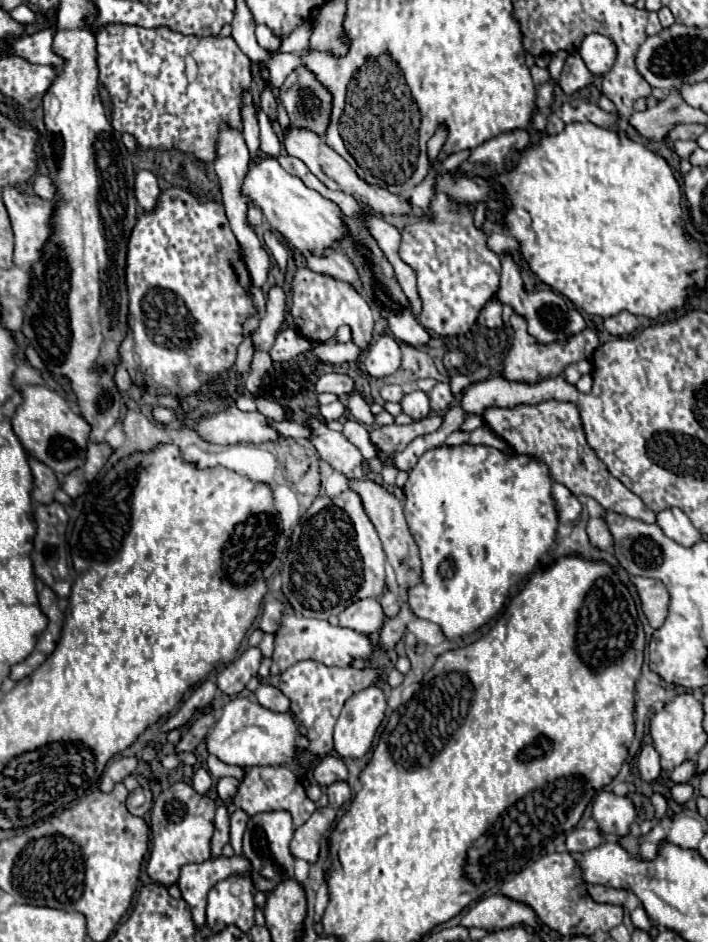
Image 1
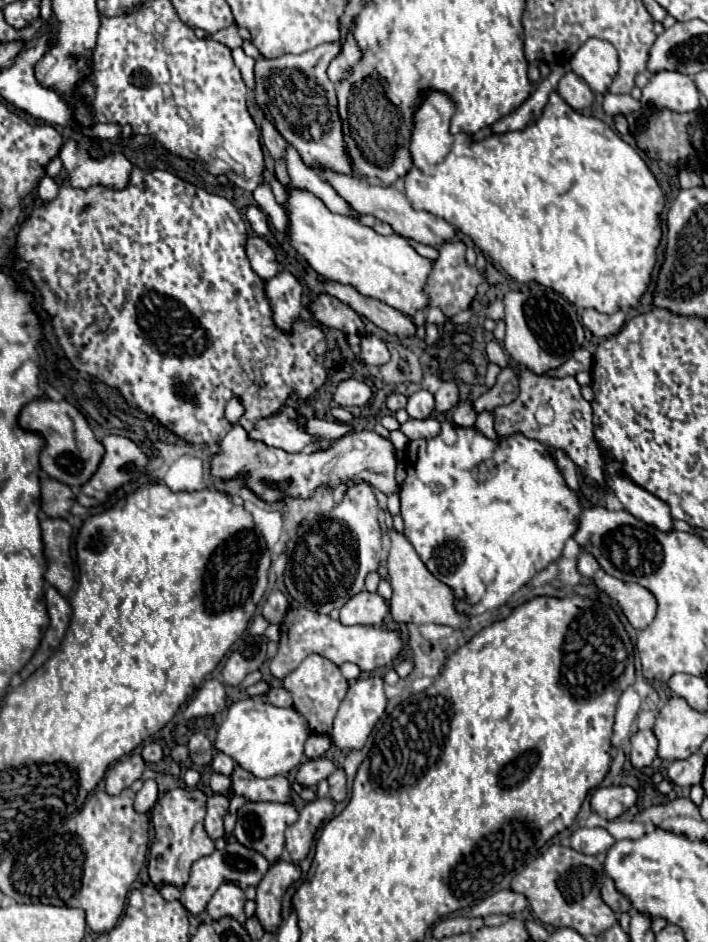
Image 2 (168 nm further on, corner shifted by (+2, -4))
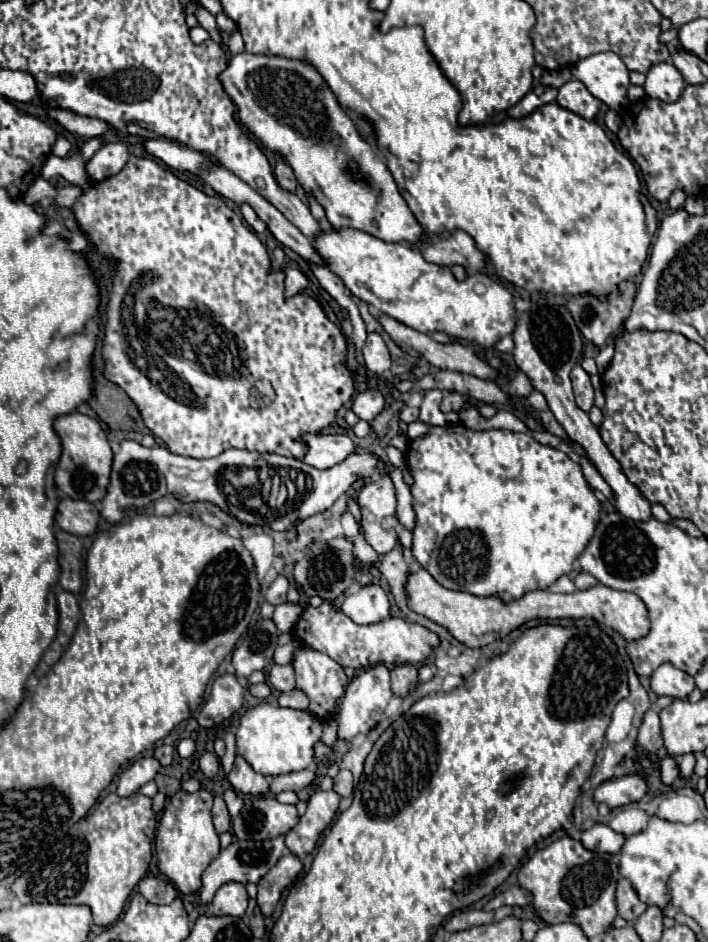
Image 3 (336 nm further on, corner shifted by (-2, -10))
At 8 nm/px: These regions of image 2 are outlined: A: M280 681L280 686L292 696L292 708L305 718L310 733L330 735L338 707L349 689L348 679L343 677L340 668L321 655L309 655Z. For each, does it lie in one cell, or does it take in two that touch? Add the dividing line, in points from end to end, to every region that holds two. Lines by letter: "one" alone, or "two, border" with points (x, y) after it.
A: one

